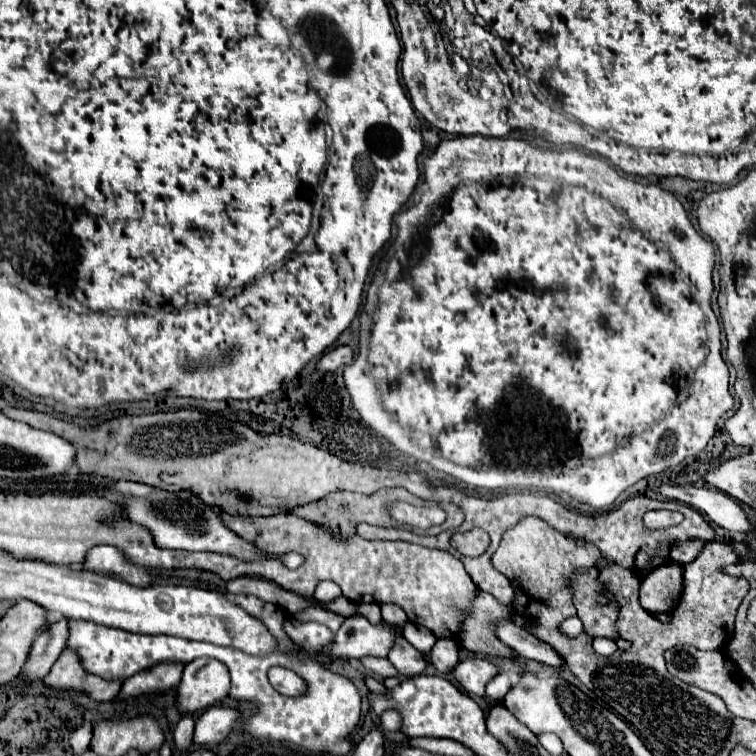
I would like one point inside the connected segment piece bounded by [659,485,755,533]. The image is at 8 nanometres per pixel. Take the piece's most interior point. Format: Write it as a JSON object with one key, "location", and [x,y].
{"location":[719,508]}

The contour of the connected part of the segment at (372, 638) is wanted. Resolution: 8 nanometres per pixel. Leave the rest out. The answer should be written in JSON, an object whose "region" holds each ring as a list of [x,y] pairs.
{"region":[[[351,615],[343,621],[339,631],[335,633],[329,653],[331,653],[333,661],[349,659],[349,657],[361,659],[365,655],[387,657],[389,649],[395,645],[396,636],[401,637],[401,633],[403,633],[403,627],[399,627],[399,625],[391,629],[383,621],[373,625],[369,619],[365,619],[361,615],[359,617]]]}

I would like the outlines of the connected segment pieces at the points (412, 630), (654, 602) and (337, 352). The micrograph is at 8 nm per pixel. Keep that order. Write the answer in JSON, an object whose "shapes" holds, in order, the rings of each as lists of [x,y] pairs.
{"shapes":[[[[407,623],[405,625],[405,639],[409,643],[413,643],[421,653],[427,653],[431,649],[431,645],[435,643],[435,637],[431,635],[429,629],[421,627],[421,625],[415,625],[415,623]]],[[[661,565],[641,581],[641,605],[649,613],[673,609],[673,601],[683,593],[683,567]]],[[[347,345],[329,349],[327,353],[323,353],[323,357],[317,361],[317,371],[327,373],[327,371],[337,371],[343,365],[349,365],[353,359],[353,349]]]]}

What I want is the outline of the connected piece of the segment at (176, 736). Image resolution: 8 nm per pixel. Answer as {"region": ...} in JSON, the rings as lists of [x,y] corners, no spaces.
{"region":[[[183,715],[181,721],[177,723],[175,731],[173,731],[173,743],[175,749],[185,753],[191,747],[191,739],[193,739],[193,725],[195,725],[195,717],[193,715]]]}

